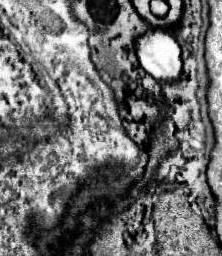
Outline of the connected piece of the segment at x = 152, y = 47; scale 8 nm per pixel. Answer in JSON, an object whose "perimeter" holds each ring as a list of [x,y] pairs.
{"perimeter":[[[150,29],[144,37],[136,39],[138,61],[146,73],[160,83],[178,83],[182,71],[182,49],[168,31]]]}

